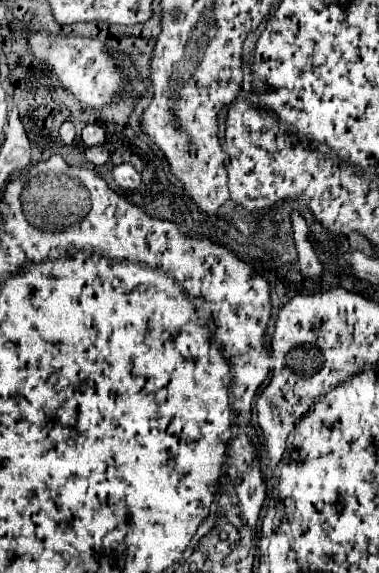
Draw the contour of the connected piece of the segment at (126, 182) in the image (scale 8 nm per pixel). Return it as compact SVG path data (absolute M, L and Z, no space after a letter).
M118 165L112 169L114 181L128 193L134 193L140 187L140 173L132 165Z

